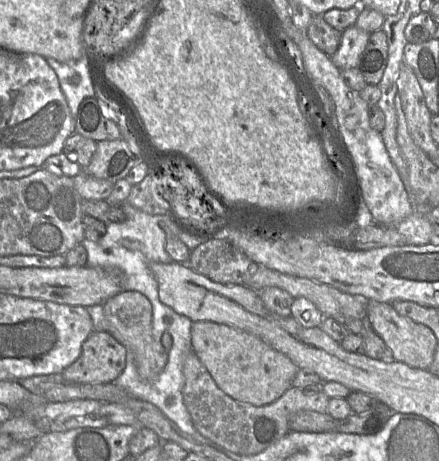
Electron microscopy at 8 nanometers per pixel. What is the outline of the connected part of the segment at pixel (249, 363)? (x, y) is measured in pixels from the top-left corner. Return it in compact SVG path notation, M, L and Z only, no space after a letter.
M212 321L192 323L192 349L217 386L233 399L263 406L277 400L290 387L298 367L283 353L242 329Z

